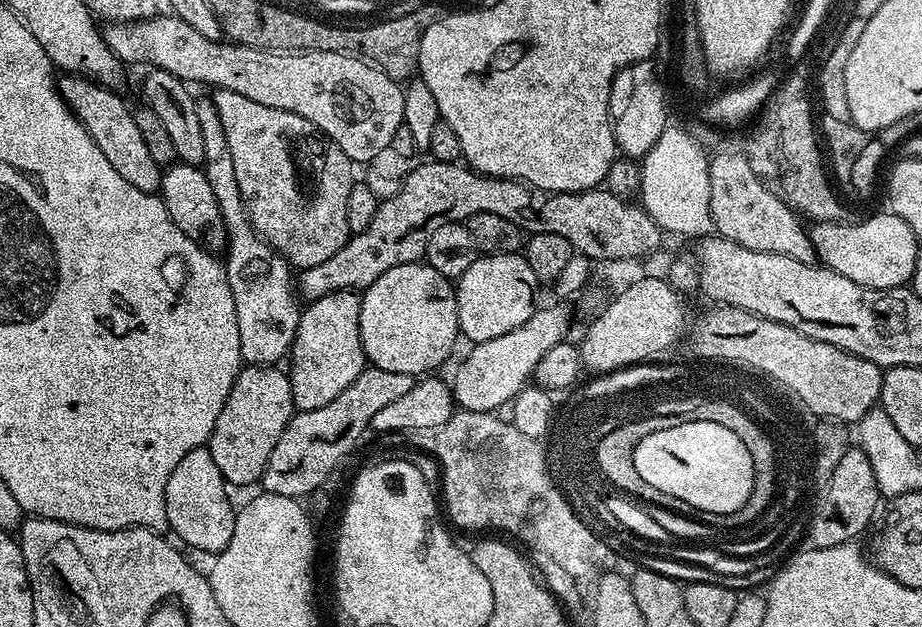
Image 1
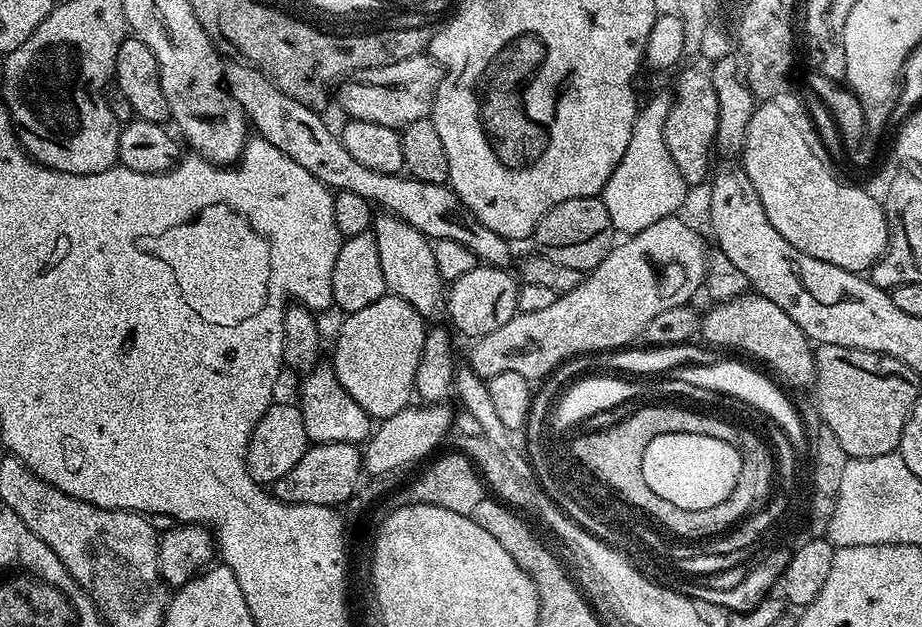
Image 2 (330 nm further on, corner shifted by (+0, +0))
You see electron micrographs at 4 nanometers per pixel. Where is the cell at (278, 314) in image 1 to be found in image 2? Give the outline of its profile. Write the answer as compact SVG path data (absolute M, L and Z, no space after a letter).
M317 366L303 377L304 380L300 384L300 400L298 399L298 407L302 414L302 422L306 426L306 434L312 444L329 444L330 442L346 442L357 446L363 445L368 437L374 431L373 417L366 414L366 410L362 410L362 406L358 406L358 402L354 402L354 398L350 398L350 394L346 394L346 390L342 390L342 382L338 382L336 372L330 366Z

